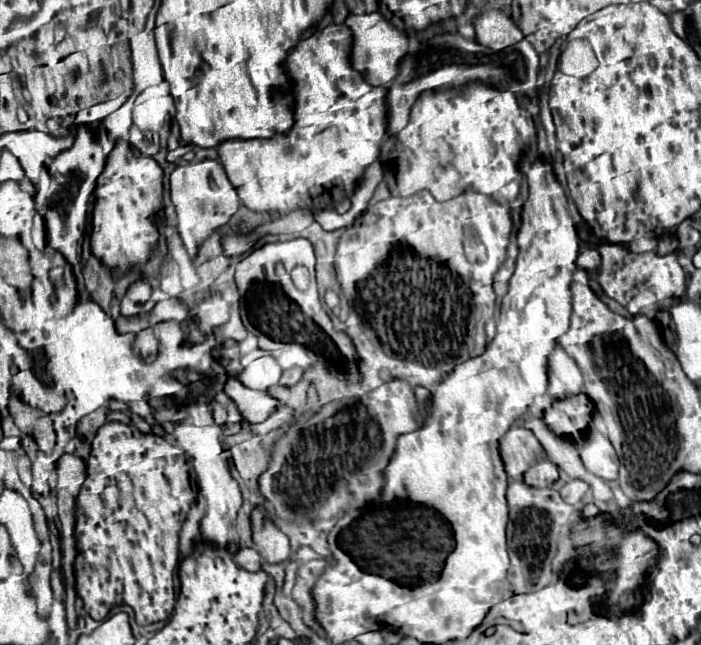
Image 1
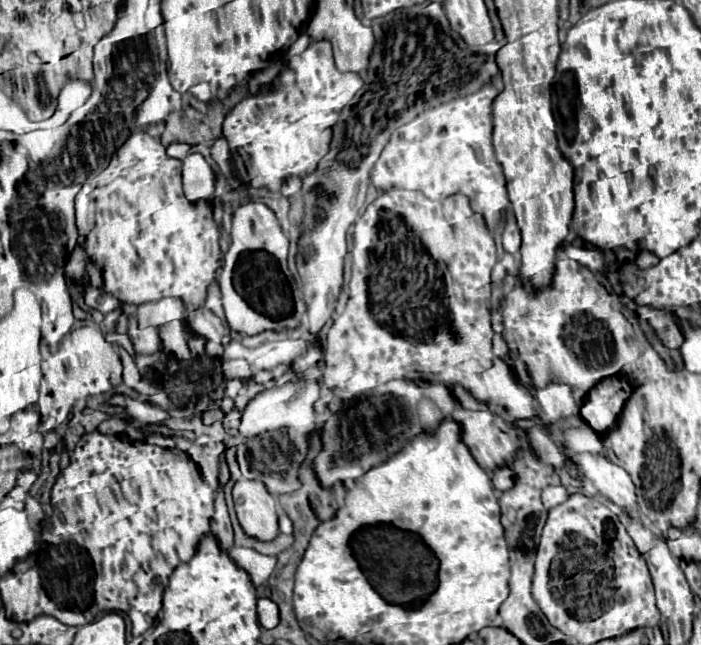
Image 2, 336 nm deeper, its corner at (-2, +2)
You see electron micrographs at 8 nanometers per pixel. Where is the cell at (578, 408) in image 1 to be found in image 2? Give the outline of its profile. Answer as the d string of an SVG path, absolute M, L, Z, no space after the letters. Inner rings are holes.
M612 376L612 378L602 380L588 392L586 402L582 404L582 408L580 408L582 420L596 434L608 432L614 426L630 392L632 392L632 388L622 376Z

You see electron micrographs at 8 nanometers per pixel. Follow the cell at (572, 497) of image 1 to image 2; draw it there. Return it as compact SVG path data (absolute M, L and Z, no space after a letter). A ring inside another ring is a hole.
M548 486L542 492L542 502L546 504L546 508L554 508L558 504L562 504L568 498L568 490L564 486Z

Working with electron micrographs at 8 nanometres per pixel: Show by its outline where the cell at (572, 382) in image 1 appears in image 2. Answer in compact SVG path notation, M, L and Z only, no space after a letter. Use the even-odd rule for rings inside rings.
M550 382L544 388L536 390L538 402L542 404L542 410L550 420L560 420L566 416L572 416L578 412L578 402L574 398L574 390L568 384Z

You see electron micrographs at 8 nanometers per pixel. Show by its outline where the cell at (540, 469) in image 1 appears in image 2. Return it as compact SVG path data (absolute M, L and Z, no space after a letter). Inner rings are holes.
M500 468L498 472L494 472L494 478L492 478L492 484L498 492L504 492L504 490L510 490L516 482L514 482L514 472L510 468Z

